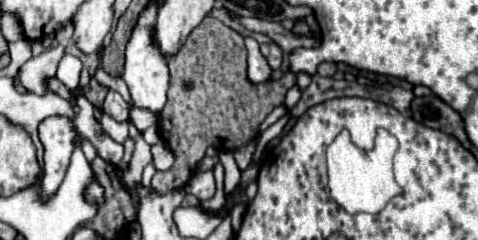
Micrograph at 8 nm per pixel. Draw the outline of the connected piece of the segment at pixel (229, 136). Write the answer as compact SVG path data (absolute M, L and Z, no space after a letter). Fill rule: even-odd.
M206 16L202 24L190 32L182 48L168 58L168 64L172 80L158 128L162 140L174 154L174 164L170 170L162 172L164 194L188 184L208 146L222 148L228 140L228 150L236 150L256 140L258 126L274 106L284 104L284 94L290 88L288 82L292 82L292 72L288 72L280 80L252 84L246 76L248 64L242 36L212 16ZM186 82L194 86L188 90L184 88Z

